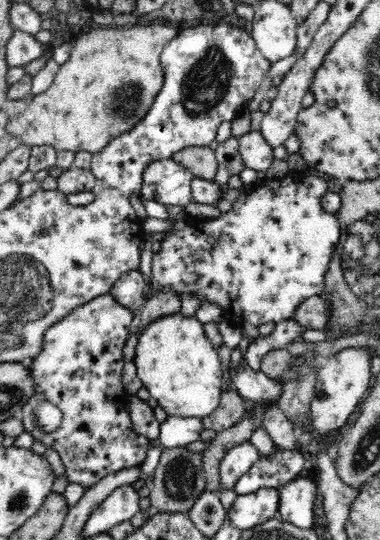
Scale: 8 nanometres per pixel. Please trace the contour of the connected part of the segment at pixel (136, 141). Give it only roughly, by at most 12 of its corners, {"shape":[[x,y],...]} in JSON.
{"shape":[[228,23],[178,30],[146,118],[93,154],[128,198],[208,147],[272,63]]}

